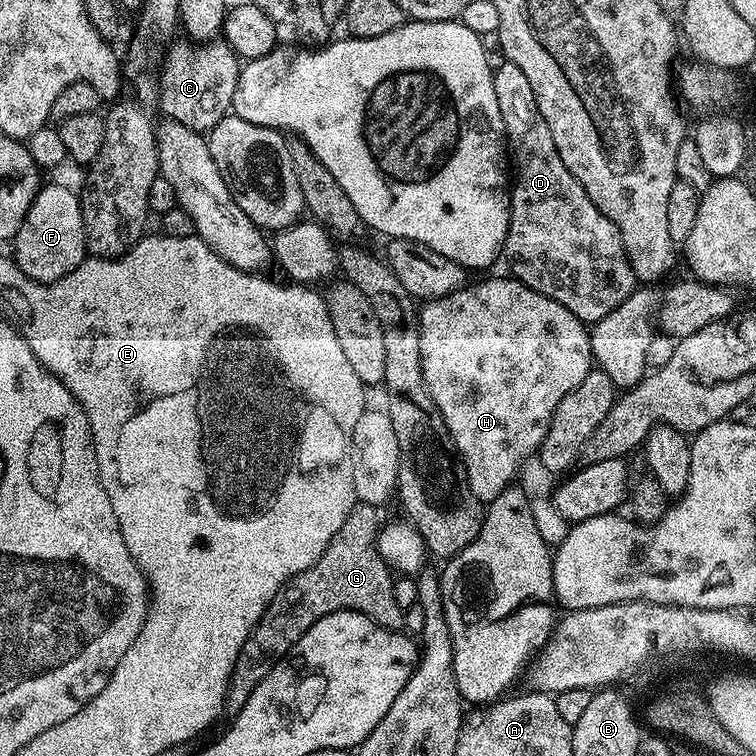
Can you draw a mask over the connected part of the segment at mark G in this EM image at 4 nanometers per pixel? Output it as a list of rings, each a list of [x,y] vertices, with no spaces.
[[[357,502],[346,522],[342,522],[342,530],[334,534],[318,562],[288,581],[272,599],[254,626],[250,638],[246,638],[242,650],[238,652],[238,662],[234,662],[232,677],[224,695],[224,712],[229,717],[240,713],[254,686],[258,686],[258,682],[262,682],[262,678],[274,670],[276,663],[295,646],[302,634],[306,634],[306,630],[310,630],[310,626],[314,626],[314,622],[318,622],[318,618],[326,618],[326,614],[348,608],[352,612],[366,614],[366,618],[383,628],[404,628],[405,609],[394,602],[394,573],[376,549],[376,539],[382,527],[380,512],[379,507]]]

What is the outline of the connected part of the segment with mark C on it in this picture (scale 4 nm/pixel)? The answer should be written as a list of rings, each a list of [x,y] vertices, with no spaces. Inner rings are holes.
[[[217,38],[203,46],[197,46],[192,42],[184,43],[188,44],[173,43],[162,57],[162,63],[158,68],[158,105],[160,104],[167,119],[195,132],[207,134],[219,120],[229,115],[242,64],[231,46],[224,43],[223,39]]]

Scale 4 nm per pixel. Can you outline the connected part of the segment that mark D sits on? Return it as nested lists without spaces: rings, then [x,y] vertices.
[[[500,62],[495,65],[492,77],[510,160],[516,163],[510,184],[512,213],[503,259],[508,259],[515,279],[554,298],[554,302],[566,306],[566,310],[585,325],[597,324],[610,310],[622,306],[638,287],[618,226],[590,202],[590,194],[586,194],[578,178],[566,170],[534,102],[534,90],[530,90],[526,74],[522,74],[518,66]]]

